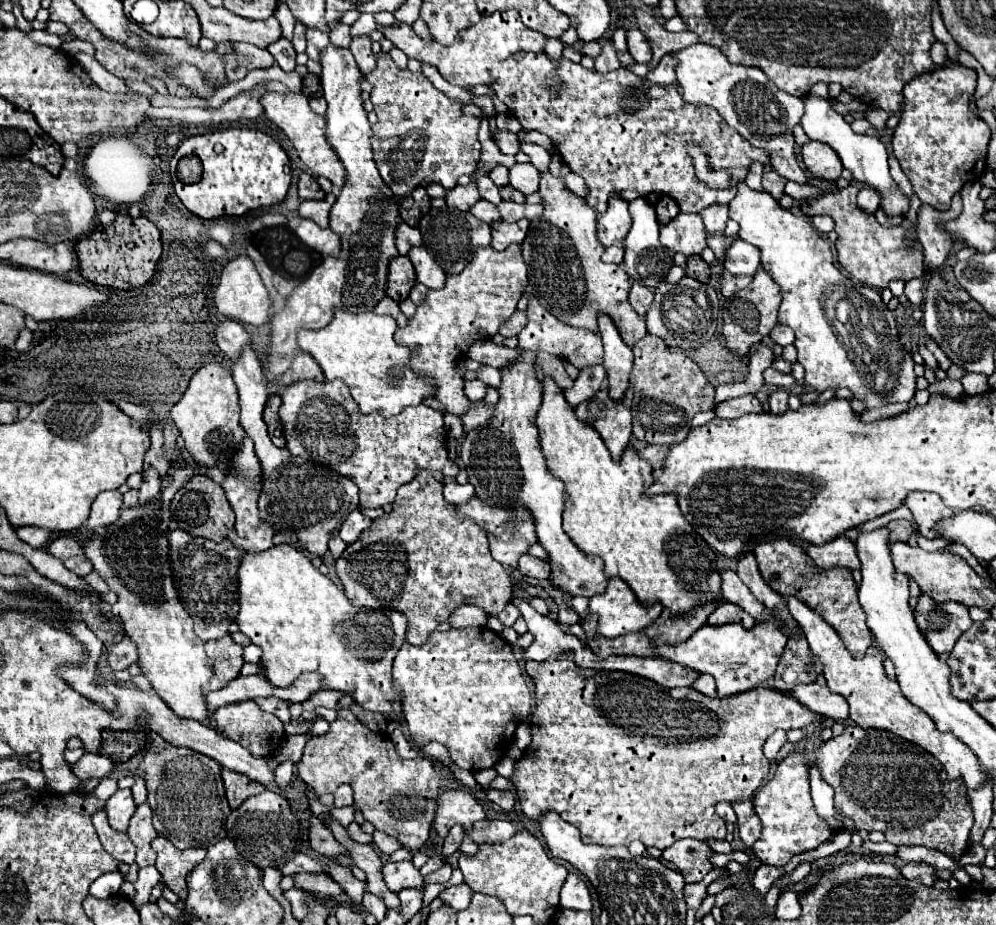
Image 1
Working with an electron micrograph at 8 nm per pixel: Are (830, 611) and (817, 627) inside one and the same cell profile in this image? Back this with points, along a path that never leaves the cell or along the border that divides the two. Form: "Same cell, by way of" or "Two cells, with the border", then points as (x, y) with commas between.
Two cells, with the border (786, 597), (794, 596), (796, 599), (806, 603), (812, 611), (815, 611), (836, 630), (846, 649), (856, 659), (863, 658)

